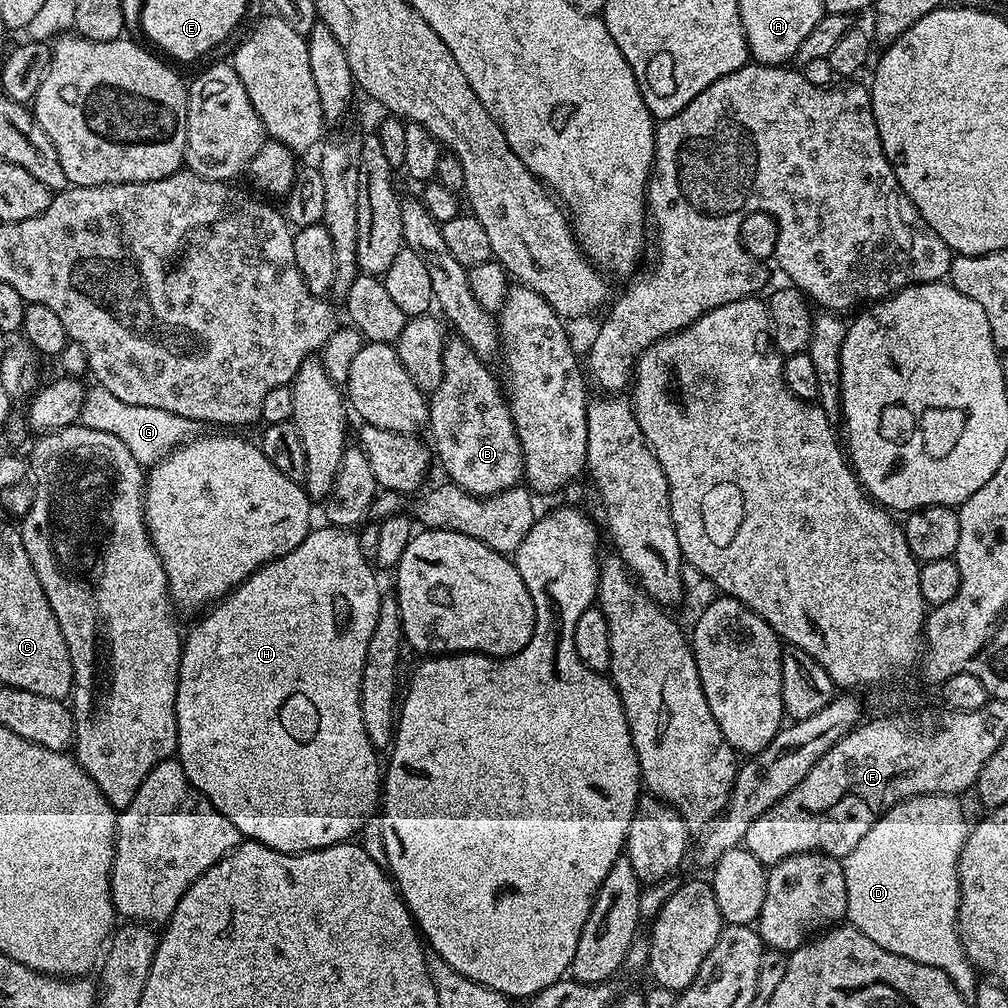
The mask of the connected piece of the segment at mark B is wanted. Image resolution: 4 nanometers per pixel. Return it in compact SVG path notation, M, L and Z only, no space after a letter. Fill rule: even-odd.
M448 338L444 342L442 354L442 380L430 394L428 401L427 431L432 431L431 447L435 459L444 467L444 472L451 483L462 490L479 497L490 497L517 487L524 475L524 455L518 442L518 434L514 430L512 415L502 391L501 381L491 372L489 365L466 346L459 338Z

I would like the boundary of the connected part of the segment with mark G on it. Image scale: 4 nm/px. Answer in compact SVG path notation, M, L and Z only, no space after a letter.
M99 386L89 387L85 391L79 423L90 430L106 430L106 434L114 434L114 438L118 438L118 442L122 442L122 446L126 446L126 450L130 450L142 466L156 464L172 449L193 439L198 432L197 421L170 414L170 410L154 410L154 406L130 406L130 402L114 398L110 390Z

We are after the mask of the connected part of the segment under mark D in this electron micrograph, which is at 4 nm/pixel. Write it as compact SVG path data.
M915 796L894 805L878 822L874 822L874 826L870 826L870 830L866 830L858 846L843 857L842 863L846 878L847 923L866 934L870 942L878 942L882 950L890 950L890 954L941 968L946 978L954 982L958 994L962 994L962 998L972 1006L976 1002L978 972L964 955L956 922L960 913L958 862L970 824L964 821L964 812L958 801L956 796Z

